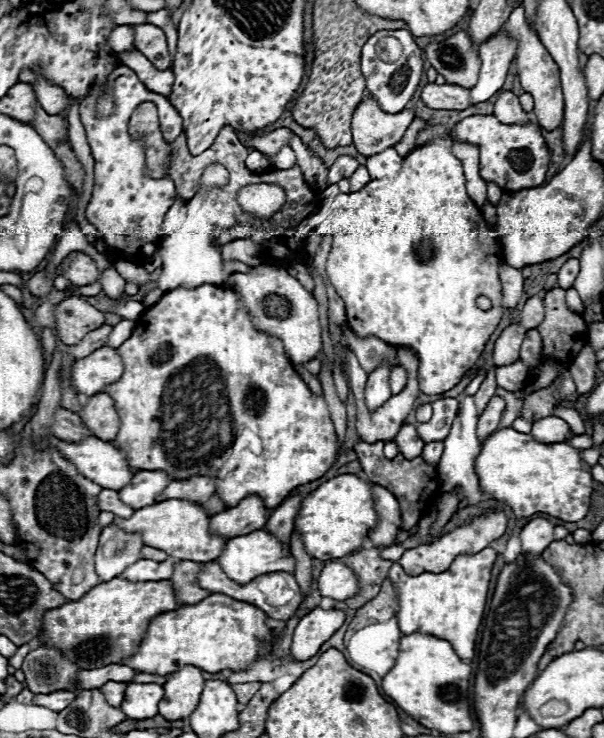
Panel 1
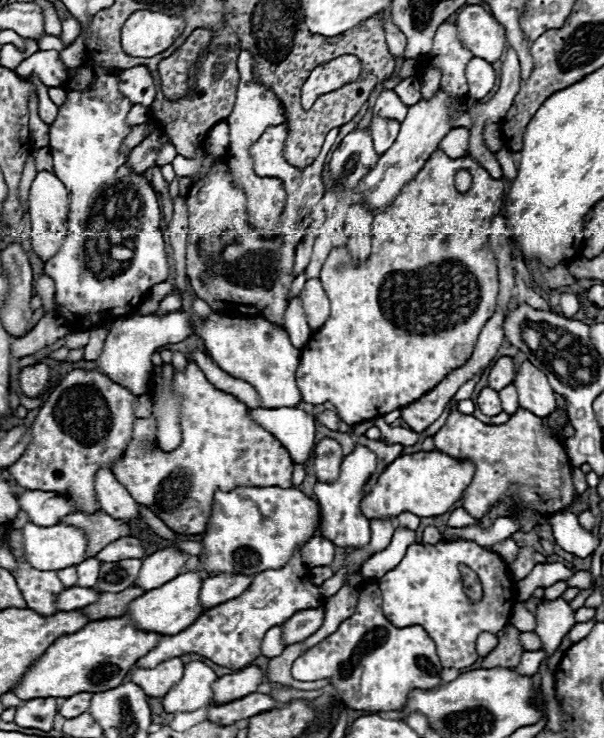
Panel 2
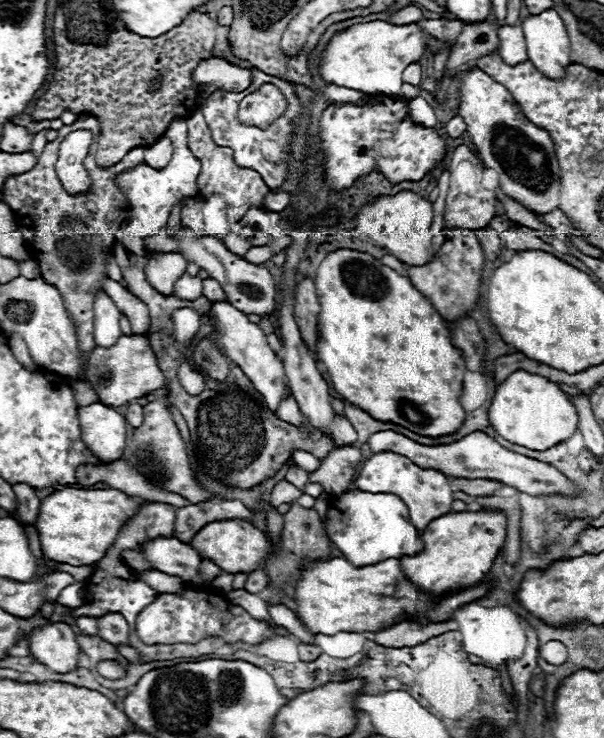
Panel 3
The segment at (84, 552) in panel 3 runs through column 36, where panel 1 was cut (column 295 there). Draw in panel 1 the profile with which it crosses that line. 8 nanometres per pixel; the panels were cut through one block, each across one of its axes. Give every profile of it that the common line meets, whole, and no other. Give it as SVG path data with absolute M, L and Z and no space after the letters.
M342 474L330 478L312 490L298 508L294 530L300 534L304 550L322 562L338 560L350 552L362 548L362 540L376 526L374 500L370 496L370 484L354 474Z

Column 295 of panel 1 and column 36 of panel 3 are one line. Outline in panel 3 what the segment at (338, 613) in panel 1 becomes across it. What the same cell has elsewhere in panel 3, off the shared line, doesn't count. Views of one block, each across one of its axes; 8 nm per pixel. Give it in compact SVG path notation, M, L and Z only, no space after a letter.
M56 622L44 626L36 630L32 638L26 640L26 644L30 644L30 654L52 672L66 674L78 668L80 646L76 642L76 634L68 624Z

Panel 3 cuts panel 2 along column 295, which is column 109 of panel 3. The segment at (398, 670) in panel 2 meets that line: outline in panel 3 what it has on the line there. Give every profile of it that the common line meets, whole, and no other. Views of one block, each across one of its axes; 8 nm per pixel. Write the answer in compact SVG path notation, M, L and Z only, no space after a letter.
M102 662L102 664L98 664L98 672L102 676L106 676L106 678L120 678L124 674L122 668L118 664L114 664L114 662Z

